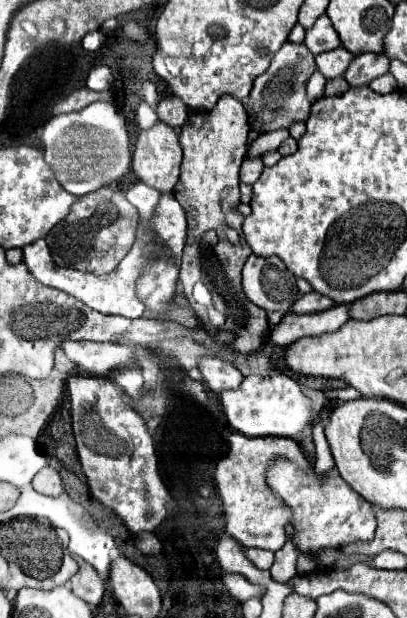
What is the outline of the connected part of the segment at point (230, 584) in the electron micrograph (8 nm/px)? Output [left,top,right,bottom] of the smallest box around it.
[223,574,265,602]

